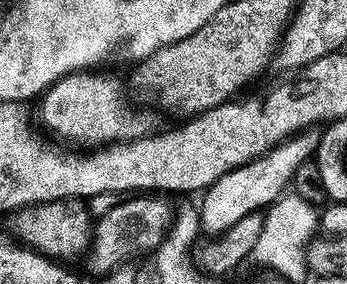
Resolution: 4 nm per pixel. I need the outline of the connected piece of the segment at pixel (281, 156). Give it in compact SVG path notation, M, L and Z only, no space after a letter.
M295 135L287 140L272 147L271 150L261 154L256 160L246 165L238 166L229 173L223 174L214 184L203 190L201 201L198 201L200 211L200 224L205 230L208 229L209 234L220 235L237 224L244 216L251 213L259 214L261 211L267 210L268 206L274 201L279 201L282 194L291 186L292 176L298 171L298 167L302 167L304 161L309 160L315 154L316 149L320 146L320 137L306 137L308 135Z

